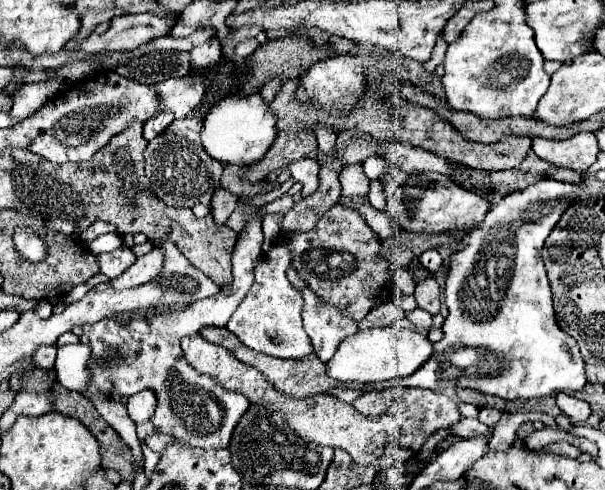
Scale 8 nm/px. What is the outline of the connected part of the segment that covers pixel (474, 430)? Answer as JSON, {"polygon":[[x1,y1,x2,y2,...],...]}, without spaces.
{"polygon":[[462,418,458,424,450,428,450,432,460,438,470,438,470,436,488,436,490,428,482,424,478,418]]}

